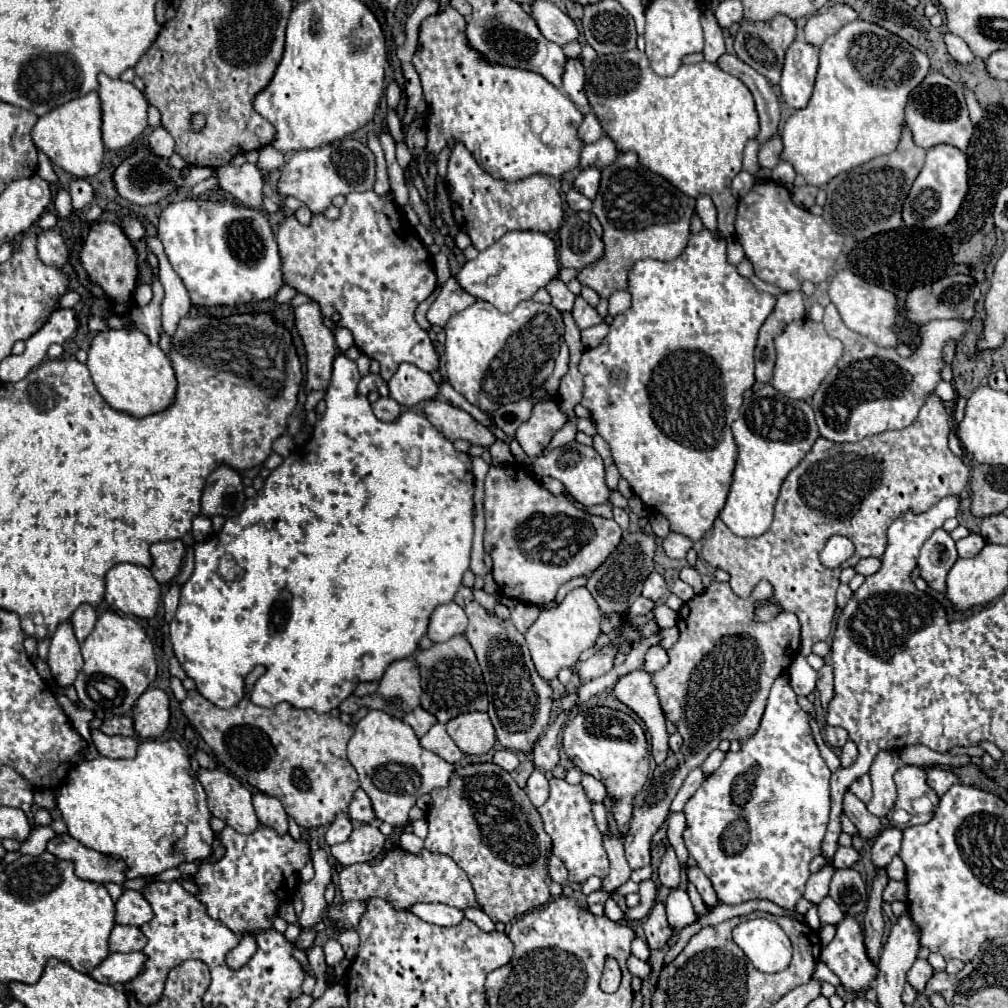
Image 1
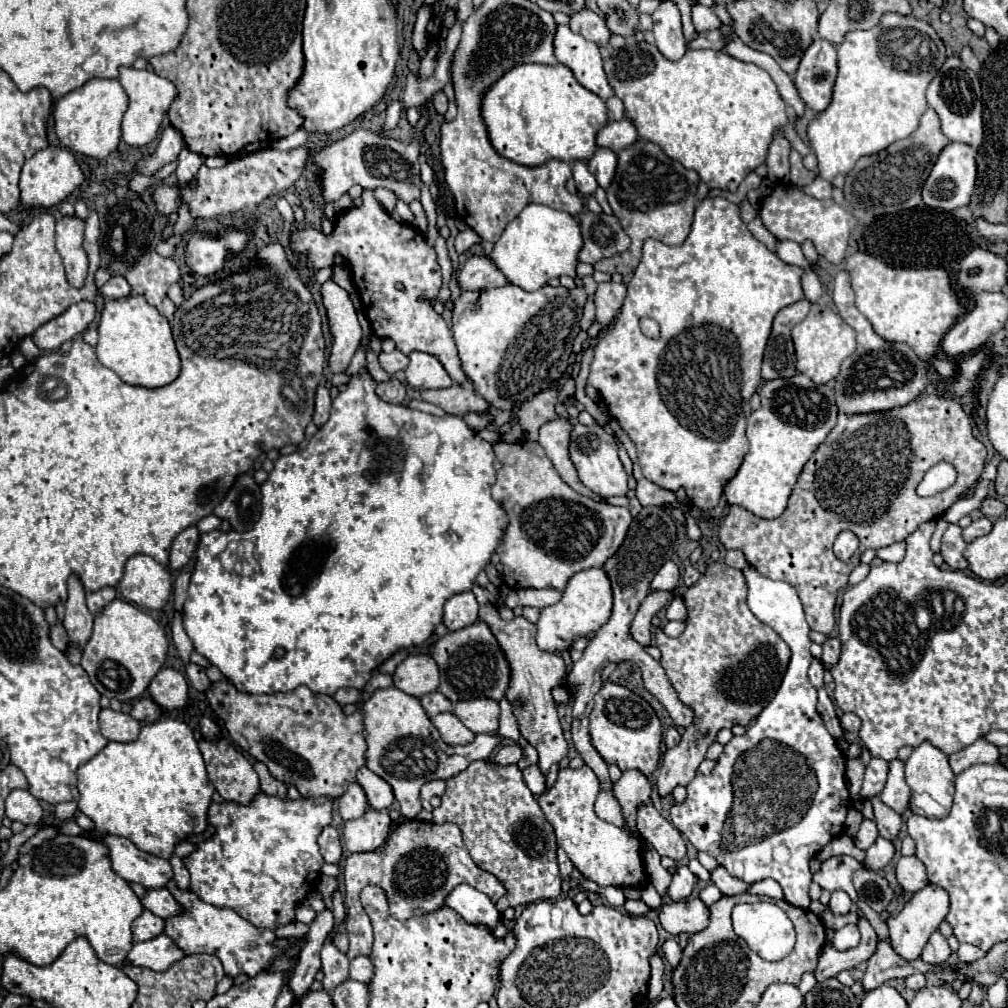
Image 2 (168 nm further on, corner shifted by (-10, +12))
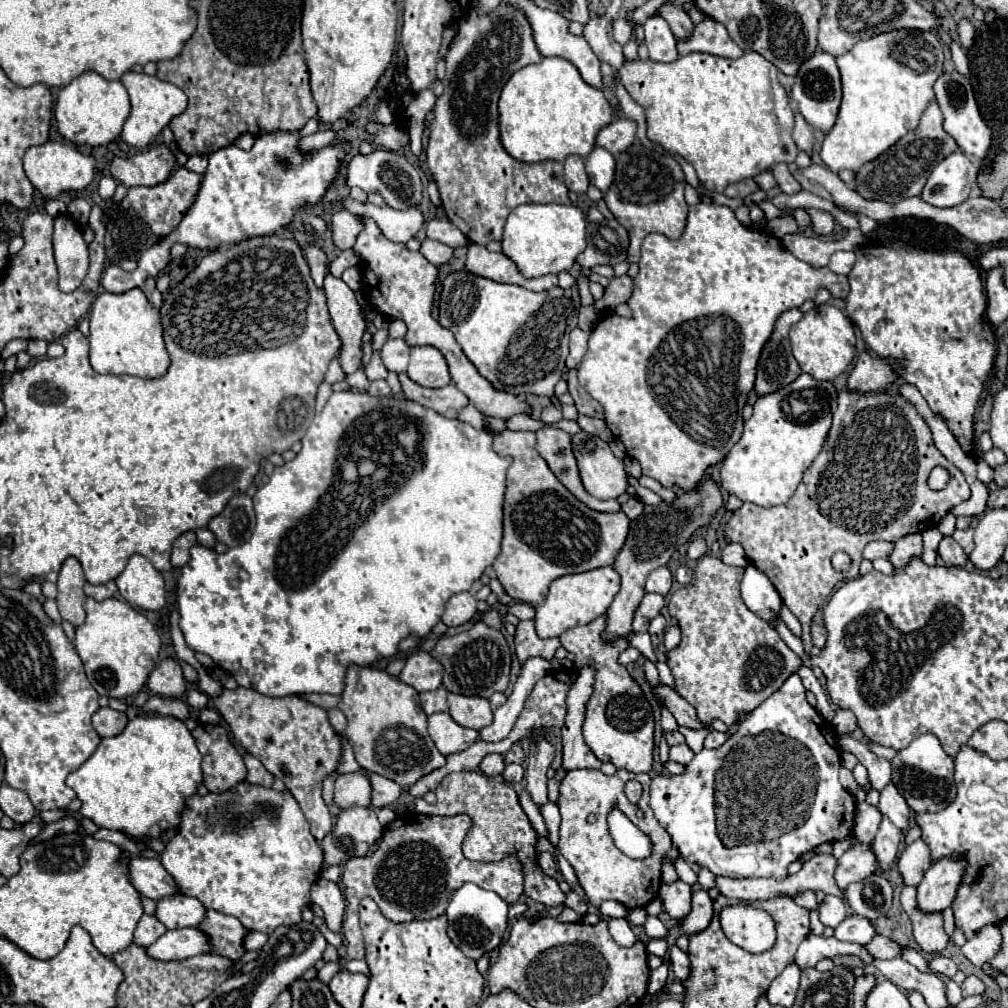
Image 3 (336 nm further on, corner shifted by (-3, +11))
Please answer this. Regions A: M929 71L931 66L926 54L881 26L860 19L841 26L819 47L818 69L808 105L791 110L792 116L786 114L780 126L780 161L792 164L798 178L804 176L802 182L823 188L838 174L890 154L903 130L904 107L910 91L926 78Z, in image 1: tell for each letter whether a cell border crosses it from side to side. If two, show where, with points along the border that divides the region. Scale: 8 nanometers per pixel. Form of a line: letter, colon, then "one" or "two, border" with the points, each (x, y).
A: one

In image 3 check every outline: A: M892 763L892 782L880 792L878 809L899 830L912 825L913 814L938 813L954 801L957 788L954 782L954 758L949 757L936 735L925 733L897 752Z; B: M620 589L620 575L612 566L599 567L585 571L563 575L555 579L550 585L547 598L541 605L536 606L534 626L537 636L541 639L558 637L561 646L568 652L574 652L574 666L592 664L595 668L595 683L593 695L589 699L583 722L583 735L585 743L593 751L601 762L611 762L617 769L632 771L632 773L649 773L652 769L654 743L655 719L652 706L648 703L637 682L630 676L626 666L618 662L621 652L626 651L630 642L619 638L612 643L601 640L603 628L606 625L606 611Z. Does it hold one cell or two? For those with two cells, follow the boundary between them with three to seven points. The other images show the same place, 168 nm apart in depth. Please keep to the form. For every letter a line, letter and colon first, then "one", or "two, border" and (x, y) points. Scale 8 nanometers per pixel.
A: two, border (892, 781), (892, 784), (913, 813)
B: two, border (605, 614), (603, 613), (585, 624), (572, 626), (559, 637)

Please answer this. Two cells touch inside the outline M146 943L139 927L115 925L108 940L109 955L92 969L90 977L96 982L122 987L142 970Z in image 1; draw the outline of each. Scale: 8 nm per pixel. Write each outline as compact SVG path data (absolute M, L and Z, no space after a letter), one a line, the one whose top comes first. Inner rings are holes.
M115 925L108 940L109 953L140 952L146 947L147 939L136 926Z
M143 951L129 953L109 953L109 955L89 973L96 982L122 987L135 978L145 961Z

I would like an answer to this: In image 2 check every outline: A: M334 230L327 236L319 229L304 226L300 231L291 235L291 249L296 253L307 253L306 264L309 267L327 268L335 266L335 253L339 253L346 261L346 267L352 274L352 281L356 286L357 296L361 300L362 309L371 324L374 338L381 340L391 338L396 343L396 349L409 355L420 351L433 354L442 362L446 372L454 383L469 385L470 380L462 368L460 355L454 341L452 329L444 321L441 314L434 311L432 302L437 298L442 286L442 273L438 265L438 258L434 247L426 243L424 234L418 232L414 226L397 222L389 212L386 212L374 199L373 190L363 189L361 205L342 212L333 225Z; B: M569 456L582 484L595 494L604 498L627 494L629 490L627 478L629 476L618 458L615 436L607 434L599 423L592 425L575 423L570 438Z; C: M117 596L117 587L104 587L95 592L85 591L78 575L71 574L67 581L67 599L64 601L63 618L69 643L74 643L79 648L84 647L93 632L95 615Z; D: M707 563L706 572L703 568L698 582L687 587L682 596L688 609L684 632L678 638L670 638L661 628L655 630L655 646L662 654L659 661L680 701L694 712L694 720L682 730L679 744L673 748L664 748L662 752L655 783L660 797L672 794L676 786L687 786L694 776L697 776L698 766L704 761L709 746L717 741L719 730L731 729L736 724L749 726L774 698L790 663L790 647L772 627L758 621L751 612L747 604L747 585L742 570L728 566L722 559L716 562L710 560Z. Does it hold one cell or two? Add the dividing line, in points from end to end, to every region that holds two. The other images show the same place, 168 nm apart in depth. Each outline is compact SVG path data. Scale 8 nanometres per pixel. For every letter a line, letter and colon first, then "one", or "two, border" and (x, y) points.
A: one
B: one
C: two, border (87, 591), (84, 595), (86, 607), (95, 614)
D: one

